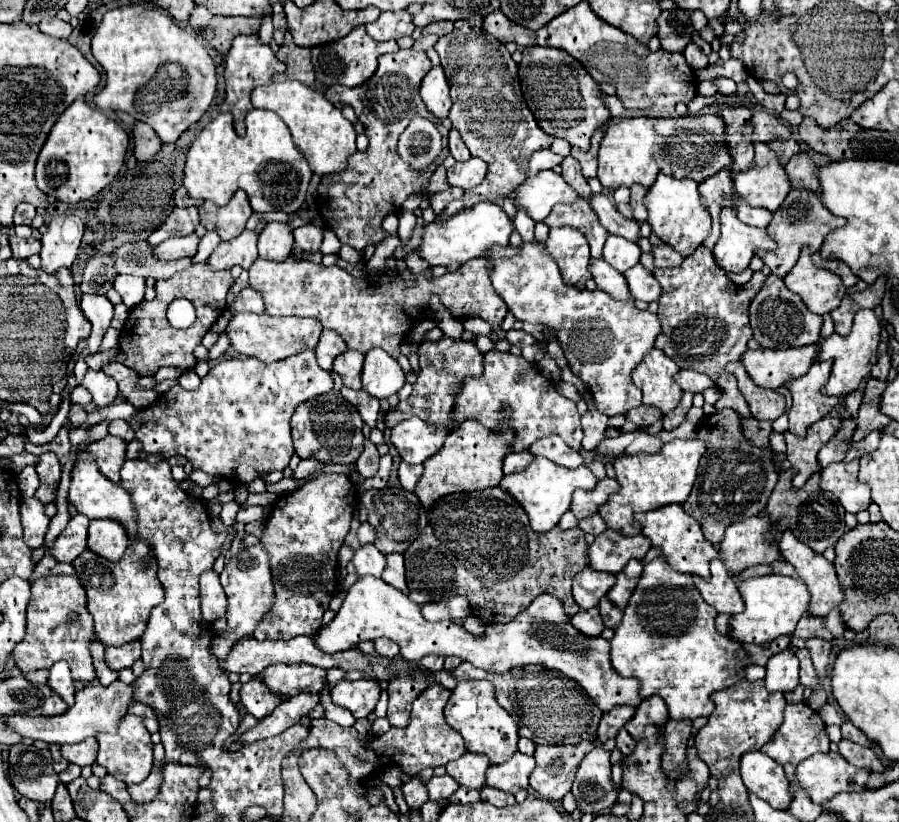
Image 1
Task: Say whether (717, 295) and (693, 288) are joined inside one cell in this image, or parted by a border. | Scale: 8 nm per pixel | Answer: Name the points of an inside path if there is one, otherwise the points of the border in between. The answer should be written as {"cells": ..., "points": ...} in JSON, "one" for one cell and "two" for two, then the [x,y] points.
{"cells":"one","points":[[703,296]]}

